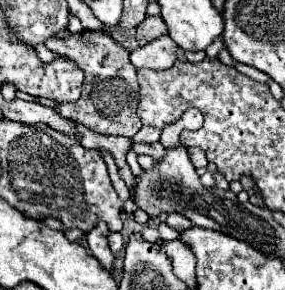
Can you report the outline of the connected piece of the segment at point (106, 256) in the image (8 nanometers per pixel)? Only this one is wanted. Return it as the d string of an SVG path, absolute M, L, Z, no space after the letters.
M97 222L97 226L87 234L87 244L89 244L93 258L97 258L101 262L101 266L105 266L105 270L111 270L113 252L109 250L107 234L109 234L109 230L107 230L105 222Z

